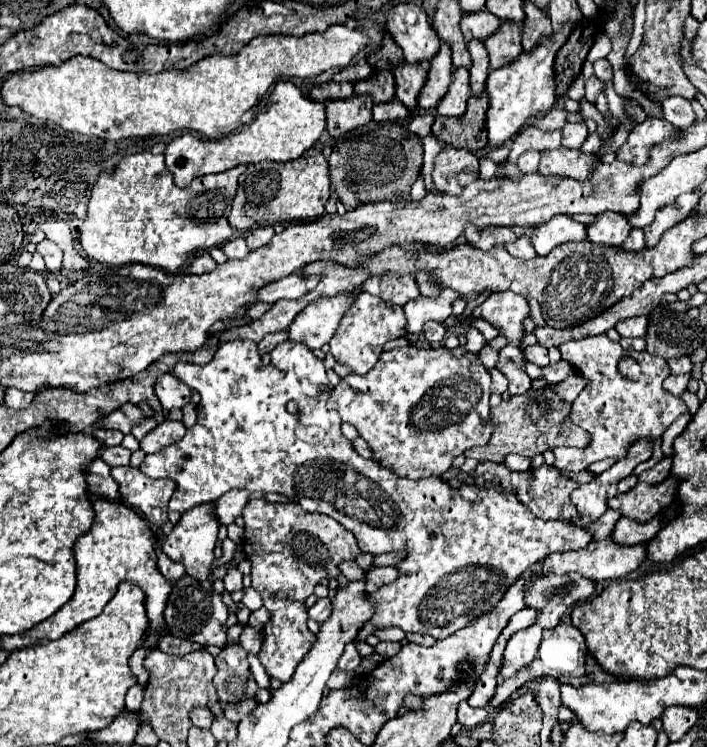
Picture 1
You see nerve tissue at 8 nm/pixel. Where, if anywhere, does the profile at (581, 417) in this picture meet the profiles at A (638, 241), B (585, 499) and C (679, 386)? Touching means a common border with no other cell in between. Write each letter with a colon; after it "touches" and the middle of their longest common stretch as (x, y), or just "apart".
A: apart
B: touches (632, 445)
C: touches (666, 389)

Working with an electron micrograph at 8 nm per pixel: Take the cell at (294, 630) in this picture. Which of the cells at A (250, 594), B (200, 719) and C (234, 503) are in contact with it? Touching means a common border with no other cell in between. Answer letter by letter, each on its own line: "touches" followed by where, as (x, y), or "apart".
A: touches (260, 594)
B: apart
C: touches (244, 507)

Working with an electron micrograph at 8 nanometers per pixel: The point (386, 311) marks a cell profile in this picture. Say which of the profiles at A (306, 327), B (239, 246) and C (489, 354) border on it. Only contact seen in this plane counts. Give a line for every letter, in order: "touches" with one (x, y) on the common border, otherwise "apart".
A: touches (342, 317)
B: apart
C: apart

